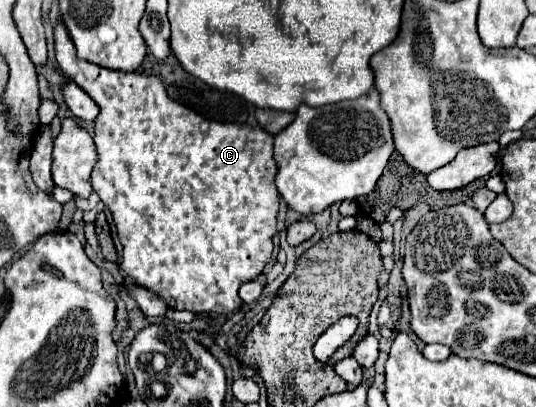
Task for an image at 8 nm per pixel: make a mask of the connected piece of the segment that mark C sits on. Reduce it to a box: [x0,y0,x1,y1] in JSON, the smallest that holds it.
[54,22,280,314]

